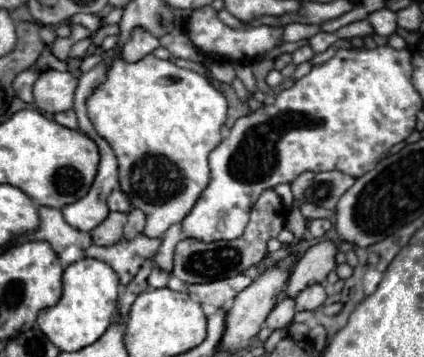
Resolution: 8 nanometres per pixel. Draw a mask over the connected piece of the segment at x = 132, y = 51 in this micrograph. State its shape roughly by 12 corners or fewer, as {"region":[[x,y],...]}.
{"region":[[134,30],[122,50],[132,64],[160,46],[158,38],[146,30]]}

